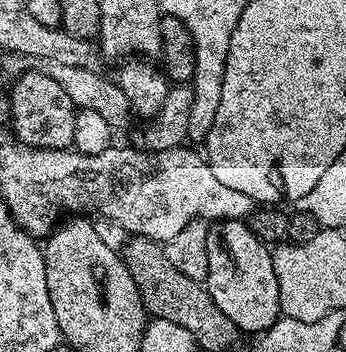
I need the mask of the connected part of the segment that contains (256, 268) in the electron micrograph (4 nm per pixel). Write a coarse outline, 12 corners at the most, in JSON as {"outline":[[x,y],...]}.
{"outline":[[245,220],[208,229],[204,285],[242,333],[281,316],[270,245]]}

